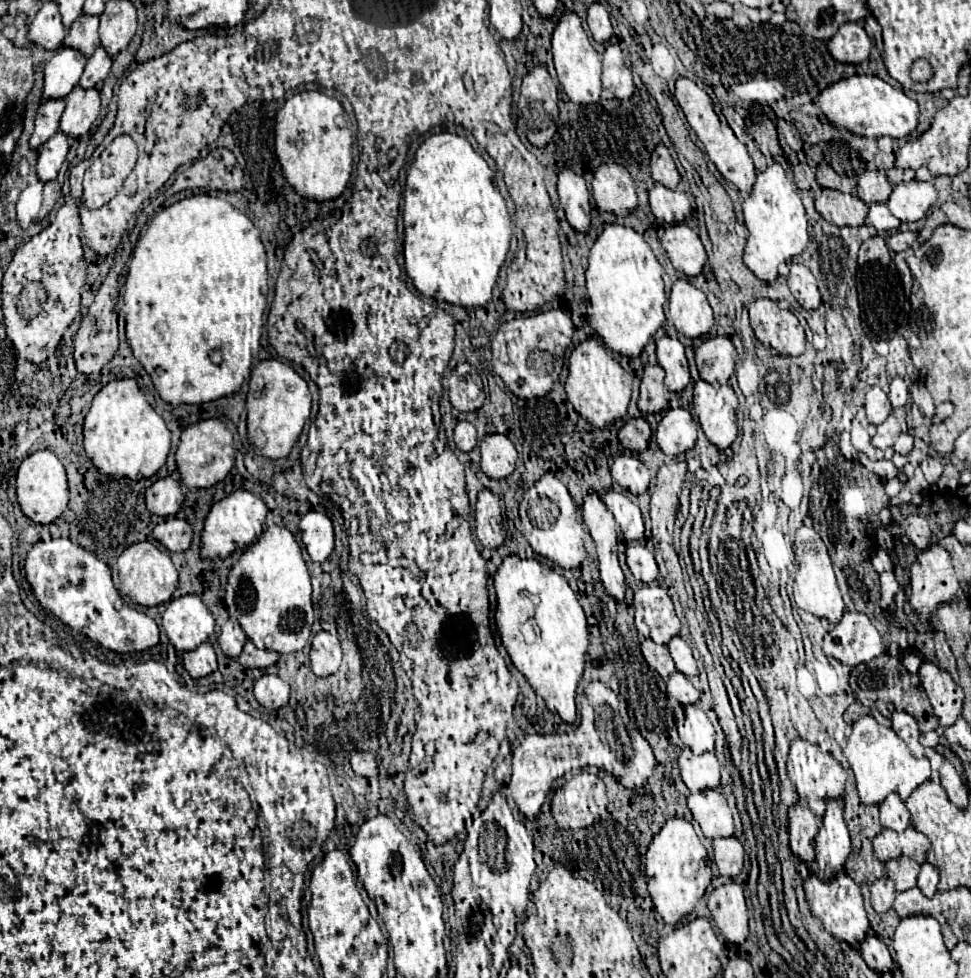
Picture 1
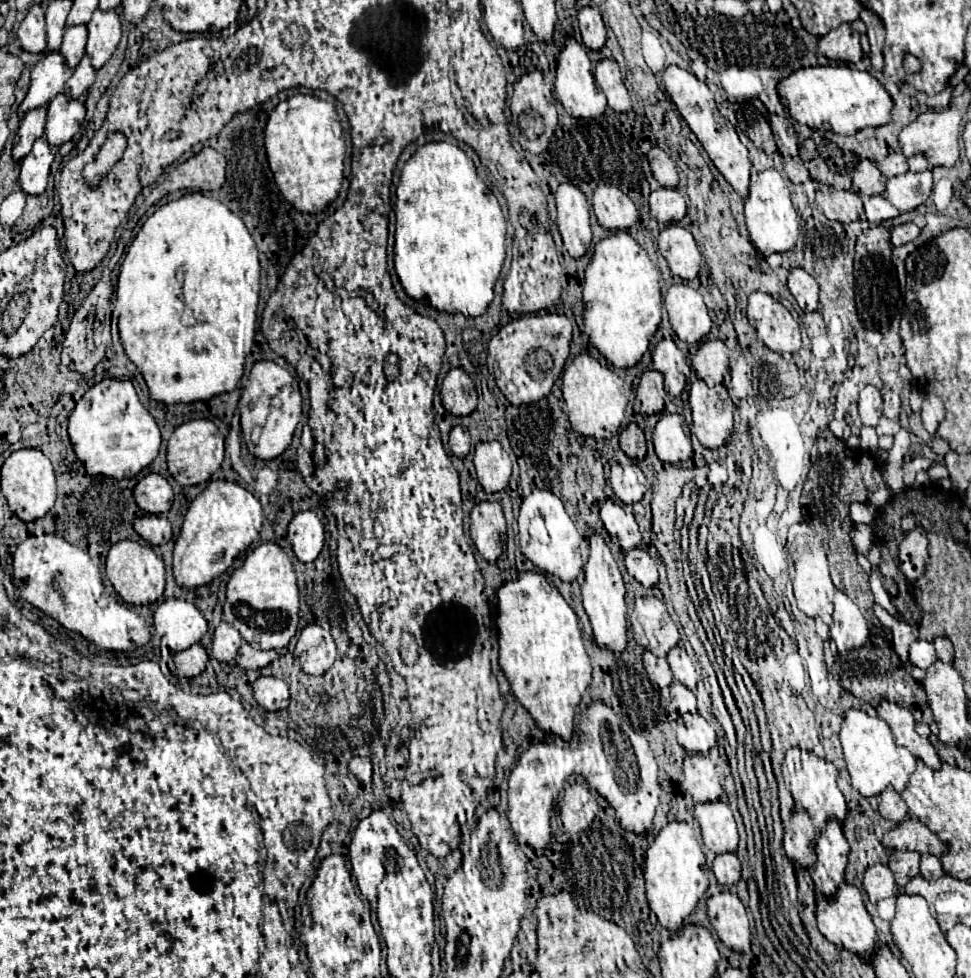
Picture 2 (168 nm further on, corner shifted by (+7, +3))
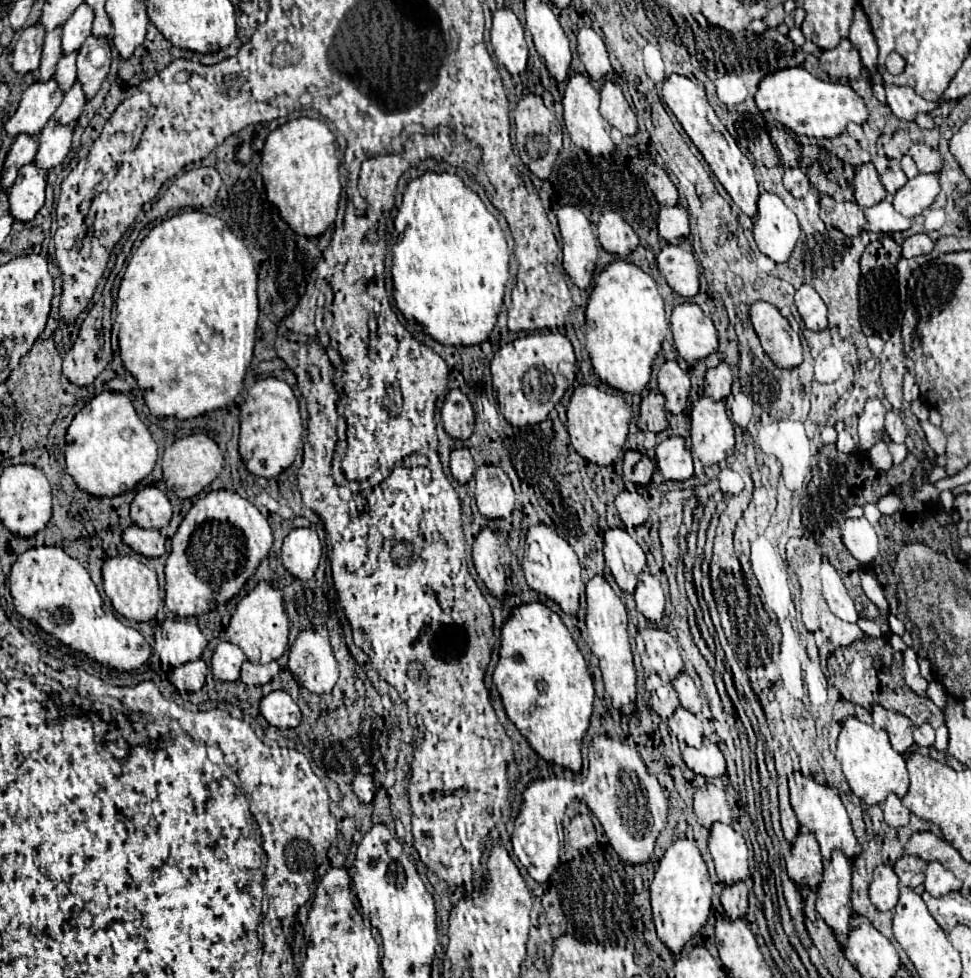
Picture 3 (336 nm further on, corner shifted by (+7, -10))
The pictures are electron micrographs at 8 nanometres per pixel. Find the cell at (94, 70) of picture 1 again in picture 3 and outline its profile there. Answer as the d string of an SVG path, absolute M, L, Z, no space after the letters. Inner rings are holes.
M75 81L75 85L65 93L63 103L57 107L57 111L55 111L53 117L55 117L59 123L63 123L63 125L73 125L73 123L79 119L85 103L87 103L85 93L83 93L79 81Z

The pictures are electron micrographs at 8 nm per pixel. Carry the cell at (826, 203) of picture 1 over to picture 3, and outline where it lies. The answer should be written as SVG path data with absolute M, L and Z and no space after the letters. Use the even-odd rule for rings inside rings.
M821 195L821 219L827 227L835 227L847 237L855 237L865 227L863 209L853 201L835 201L829 195Z

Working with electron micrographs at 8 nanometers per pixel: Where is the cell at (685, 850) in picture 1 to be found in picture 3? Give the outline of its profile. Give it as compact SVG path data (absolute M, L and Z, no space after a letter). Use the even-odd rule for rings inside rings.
M673 841L673 845L665 851L663 859L659 861L659 869L655 871L649 891L653 905L653 923L657 927L659 939L673 953L681 953L685 943L705 925L711 913L711 879L707 873L707 865L693 841Z

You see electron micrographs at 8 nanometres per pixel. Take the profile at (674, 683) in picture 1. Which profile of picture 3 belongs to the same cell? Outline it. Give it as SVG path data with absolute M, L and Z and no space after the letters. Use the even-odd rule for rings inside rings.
M679 706L668 720L670 731L677 737L680 747L682 744L699 748L703 740L703 726L700 719L682 706Z

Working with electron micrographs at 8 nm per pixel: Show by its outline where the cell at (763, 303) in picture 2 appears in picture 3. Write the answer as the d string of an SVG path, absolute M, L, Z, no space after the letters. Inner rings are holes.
M757 301L749 309L753 329L761 339L763 351L781 369L793 369L803 361L803 347L799 335L791 329L789 321L767 301Z

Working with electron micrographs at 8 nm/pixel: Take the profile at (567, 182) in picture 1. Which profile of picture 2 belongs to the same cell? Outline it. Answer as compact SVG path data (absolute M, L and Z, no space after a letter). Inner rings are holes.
M561 184L555 194L555 200L557 200L557 226L563 238L563 248L571 258L581 258L591 248L593 238L585 194L571 184Z

